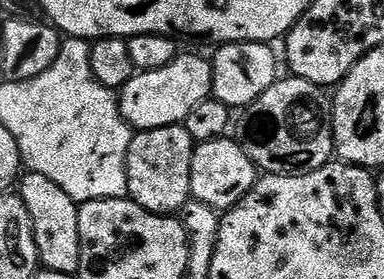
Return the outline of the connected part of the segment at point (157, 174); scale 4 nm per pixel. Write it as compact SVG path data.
M184 124L134 132L131 147L127 151L127 187L129 188L127 196L129 200L139 203L139 207L147 211L162 215L173 215L183 210L191 200L191 159L194 148L195 142L191 139L191 135L187 135Z

